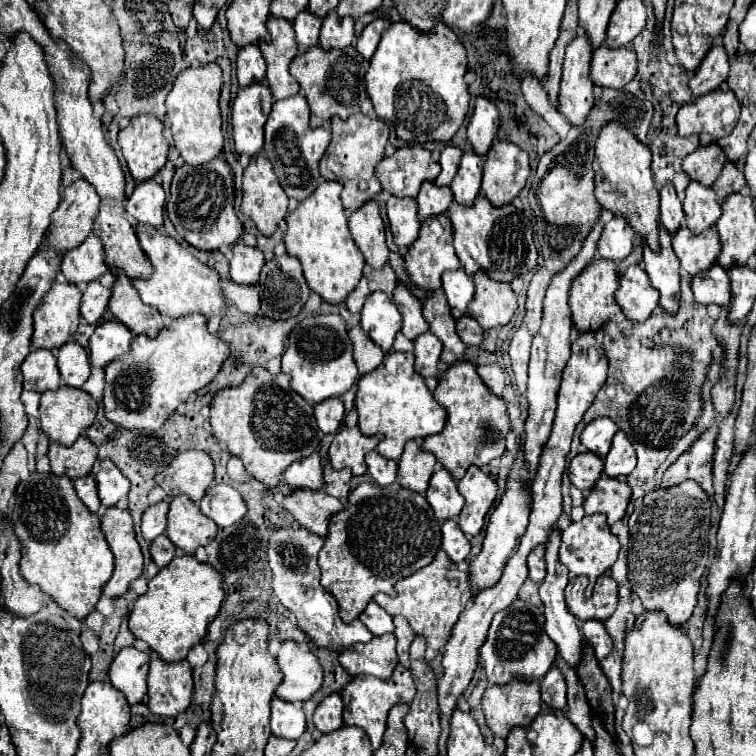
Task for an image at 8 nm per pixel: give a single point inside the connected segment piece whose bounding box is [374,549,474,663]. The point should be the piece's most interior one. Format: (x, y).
(431, 599)

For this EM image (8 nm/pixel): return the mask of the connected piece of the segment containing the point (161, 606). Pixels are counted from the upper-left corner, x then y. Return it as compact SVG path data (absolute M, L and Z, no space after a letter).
M160 535L152 541L150 545L150 555L156 561L160 569L160 573L148 583L148 591L134 603L134 609L130 613L130 629L134 633L134 637L146 641L150 645L150 649L154 649L164 661L182 661L186 659L186 653L190 651L190 647L198 645L204 641L206 637L206 629L212 623L212 619L218 615L222 601L224 601L224 589L222 583L224 579L220 577L220 573L216 573L216 569L212 569L208 563L200 563L194 555L176 555L176 547L168 541L166 535Z

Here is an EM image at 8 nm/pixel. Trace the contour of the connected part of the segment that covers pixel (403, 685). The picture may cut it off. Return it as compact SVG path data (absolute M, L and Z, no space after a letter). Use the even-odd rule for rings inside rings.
M400 663L396 665L392 677L388 681L370 677L370 675L356 675L344 689L342 689L342 699L344 699L344 723L346 725L356 725L362 727L372 743L372 749L376 751L382 745L382 737L386 731L386 719L388 719L388 711L398 705L398 703L412 703L412 697L416 695L416 687L414 687L414 679L412 673L408 669L404 669Z

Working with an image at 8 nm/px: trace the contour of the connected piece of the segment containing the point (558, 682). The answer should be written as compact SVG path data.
M552 667L542 679L542 701L552 709L566 707L566 681L558 667Z

